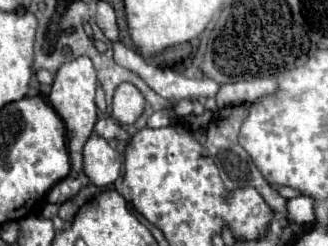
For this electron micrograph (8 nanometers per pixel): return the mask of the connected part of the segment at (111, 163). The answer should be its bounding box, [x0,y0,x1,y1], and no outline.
[83,135,121,187]

